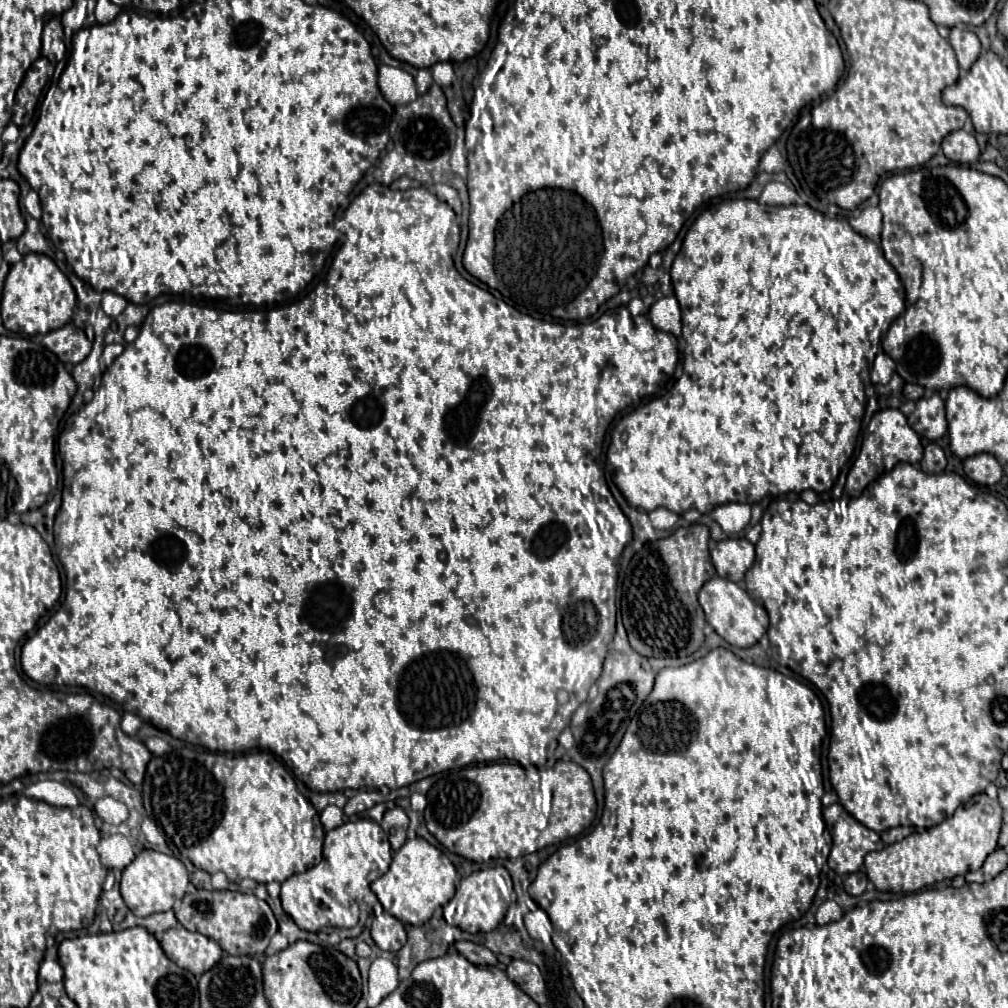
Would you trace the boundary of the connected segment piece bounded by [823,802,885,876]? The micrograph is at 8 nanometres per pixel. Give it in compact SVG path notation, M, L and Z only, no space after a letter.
M838 802L823 810L823 818L833 840L827 864L841 876L857 872L867 852L885 847L877 832L865 828Z

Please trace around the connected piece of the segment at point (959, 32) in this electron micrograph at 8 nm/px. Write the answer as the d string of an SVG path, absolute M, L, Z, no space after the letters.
M957 24L949 30L949 44L953 46L959 66L963 70L969 68L969 64L973 64L973 60L977 60L977 52L981 52L979 38L965 24Z

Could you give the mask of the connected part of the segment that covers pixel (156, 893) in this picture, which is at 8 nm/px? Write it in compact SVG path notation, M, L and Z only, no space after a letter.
M143 850L139 856L135 856L129 868L123 870L121 896L135 916L149 916L155 912L171 910L175 900L185 896L187 886L189 886L189 872L181 860L157 850Z

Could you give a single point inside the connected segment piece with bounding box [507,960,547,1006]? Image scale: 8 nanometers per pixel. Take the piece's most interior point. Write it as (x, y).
(527, 975)

